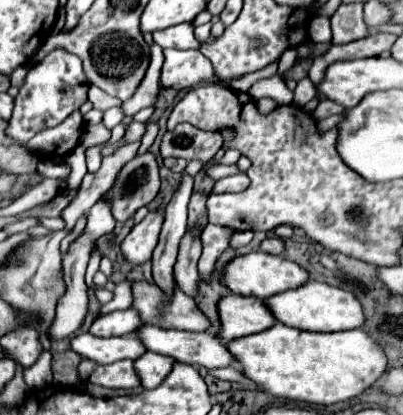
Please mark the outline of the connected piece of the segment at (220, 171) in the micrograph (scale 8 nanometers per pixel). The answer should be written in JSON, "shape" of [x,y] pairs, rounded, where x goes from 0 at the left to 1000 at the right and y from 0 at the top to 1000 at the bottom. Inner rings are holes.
{"shape":[[[529,398],[519,407],[519,422],[529,431],[553,431],[553,427],[568,427],[568,422],[588,422],[588,417],[603,417],[588,398]]]}

